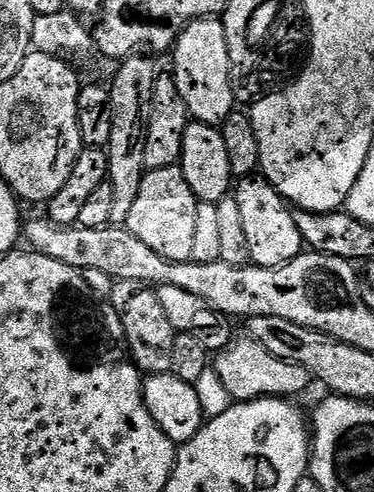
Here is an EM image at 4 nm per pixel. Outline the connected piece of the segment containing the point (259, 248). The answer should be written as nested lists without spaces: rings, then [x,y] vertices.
[[[252,175],[238,178],[233,185],[233,196],[237,199],[237,208],[249,242],[250,264],[281,267],[305,252],[301,231],[297,231],[297,222],[291,213],[292,206],[275,190],[267,177]]]

